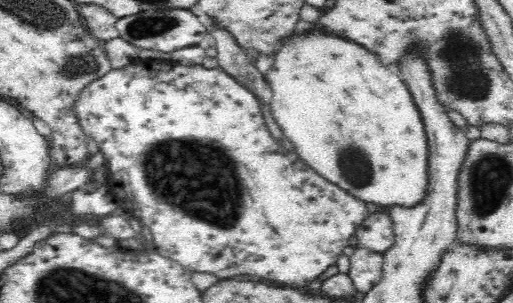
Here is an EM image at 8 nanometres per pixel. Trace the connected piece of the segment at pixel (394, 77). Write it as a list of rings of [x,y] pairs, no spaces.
[[[301,25],[297,30],[302,30],[302,32],[294,32],[290,36],[285,36],[274,53],[274,63],[265,73],[265,79],[272,89],[272,99],[267,105],[267,115],[272,116],[275,123],[282,129],[282,134],[293,143],[299,157],[317,175],[321,175],[325,181],[337,185],[339,189],[347,191],[351,197],[355,197],[365,204],[373,203],[379,207],[407,207],[410,209],[410,207],[422,205],[427,200],[427,193],[429,193],[429,144],[421,112],[415,105],[409,88],[399,75],[398,67],[383,63],[378,55],[363,48],[362,45],[333,35],[326,35],[320,29],[308,26],[310,25]]]

